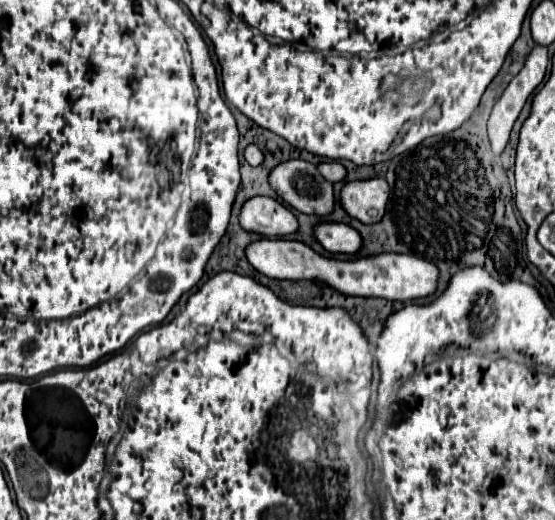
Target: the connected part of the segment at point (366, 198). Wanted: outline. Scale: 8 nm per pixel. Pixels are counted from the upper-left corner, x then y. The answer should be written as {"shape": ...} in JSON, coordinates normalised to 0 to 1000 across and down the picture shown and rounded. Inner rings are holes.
{"shape":[[[659,344],[659,348],[631,348],[620,356],[613,387],[623,410],[652,429],[681,429],[703,383],[703,360],[692,344]],[[674,402],[677,413],[663,413]]]}

